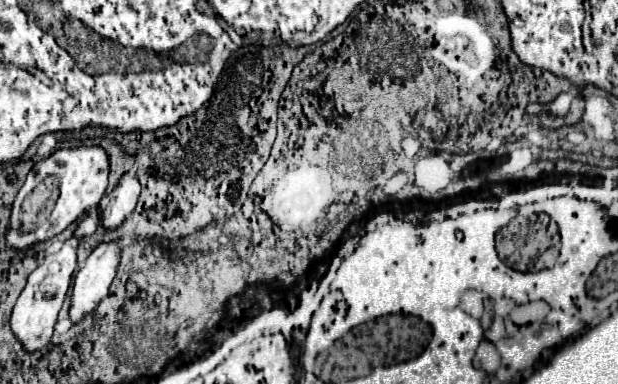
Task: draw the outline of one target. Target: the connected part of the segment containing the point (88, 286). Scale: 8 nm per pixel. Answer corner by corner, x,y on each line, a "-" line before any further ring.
103,243
87,257
85,265
77,271
69,305
71,325
79,325
87,315
91,315
107,295
109,285
115,277
115,269
119,265
119,251
119,243

